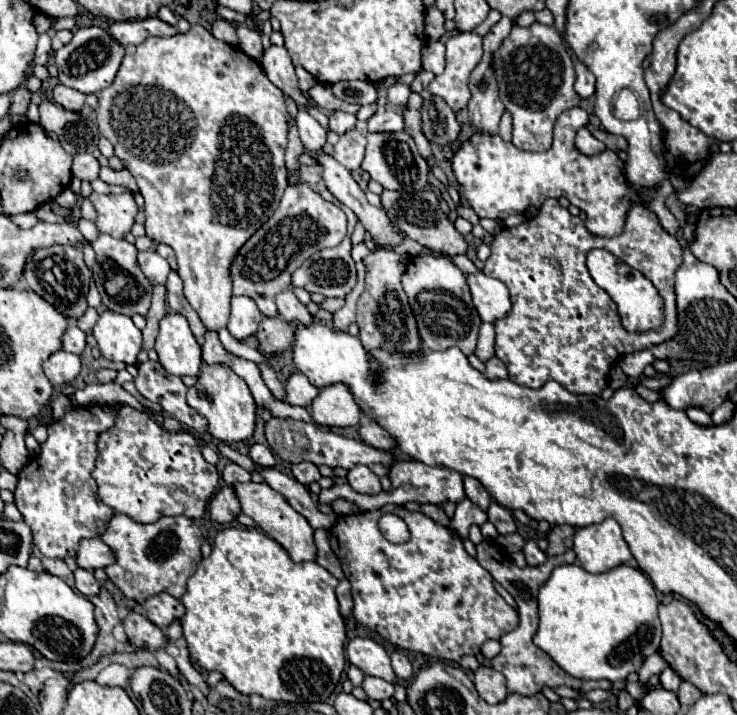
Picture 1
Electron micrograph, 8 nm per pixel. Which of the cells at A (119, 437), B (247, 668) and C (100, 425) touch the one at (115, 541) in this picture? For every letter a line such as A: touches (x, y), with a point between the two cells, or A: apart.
A: touches (156, 520)
B: touches (190, 577)
C: touches (108, 525)

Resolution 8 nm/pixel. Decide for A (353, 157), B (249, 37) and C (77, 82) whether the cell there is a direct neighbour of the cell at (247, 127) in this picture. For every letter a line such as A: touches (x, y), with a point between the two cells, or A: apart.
A: apart
B: touches (246, 54)
C: touches (115, 75)

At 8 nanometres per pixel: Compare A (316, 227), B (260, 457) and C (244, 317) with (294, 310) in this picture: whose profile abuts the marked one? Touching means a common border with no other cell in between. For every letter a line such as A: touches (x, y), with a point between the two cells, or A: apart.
A: touches (276, 296)
B: apart
C: apart

